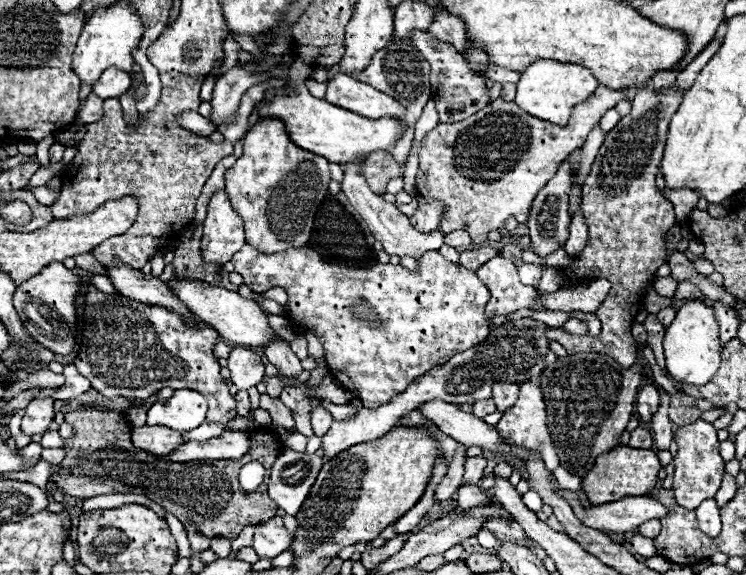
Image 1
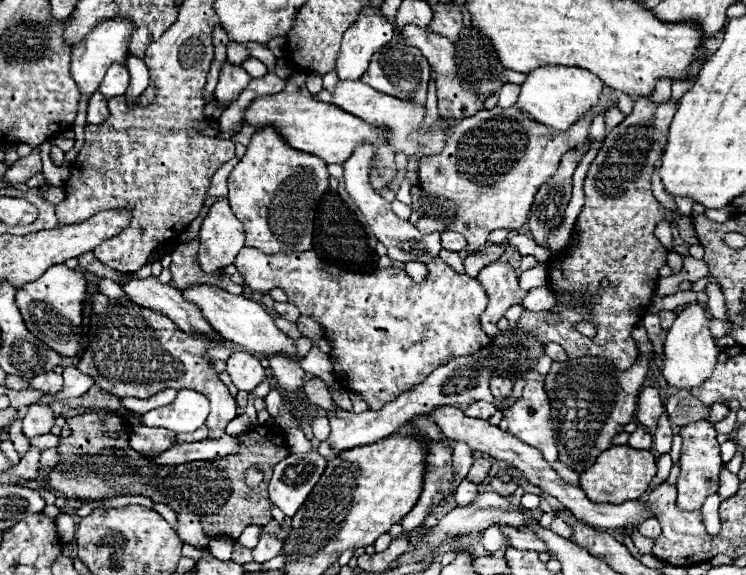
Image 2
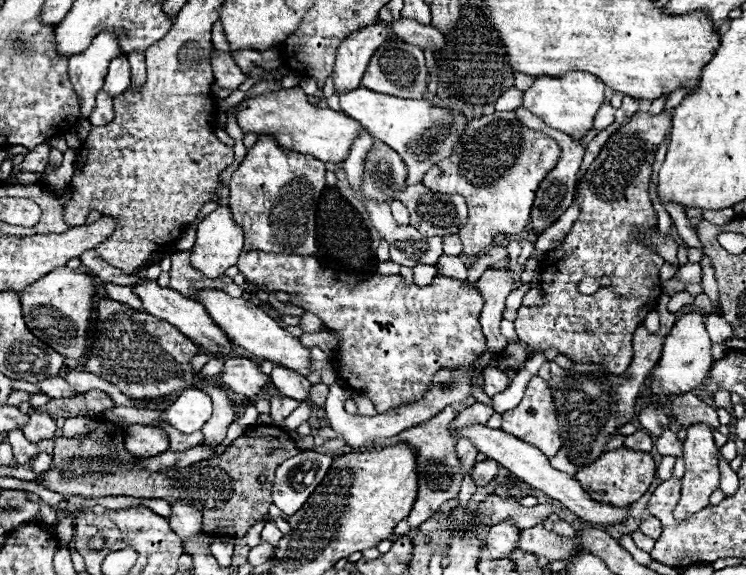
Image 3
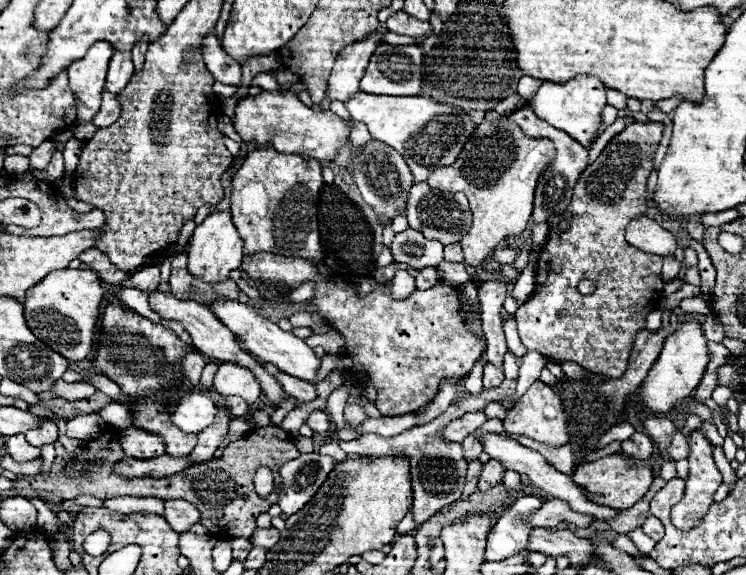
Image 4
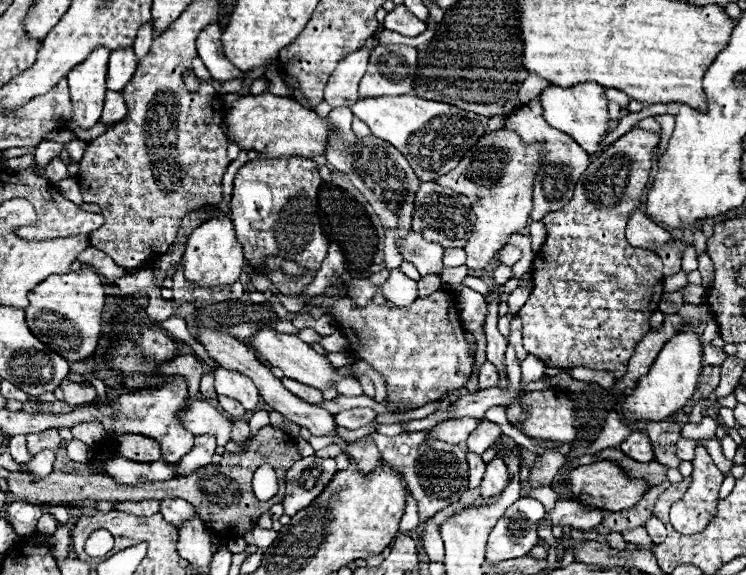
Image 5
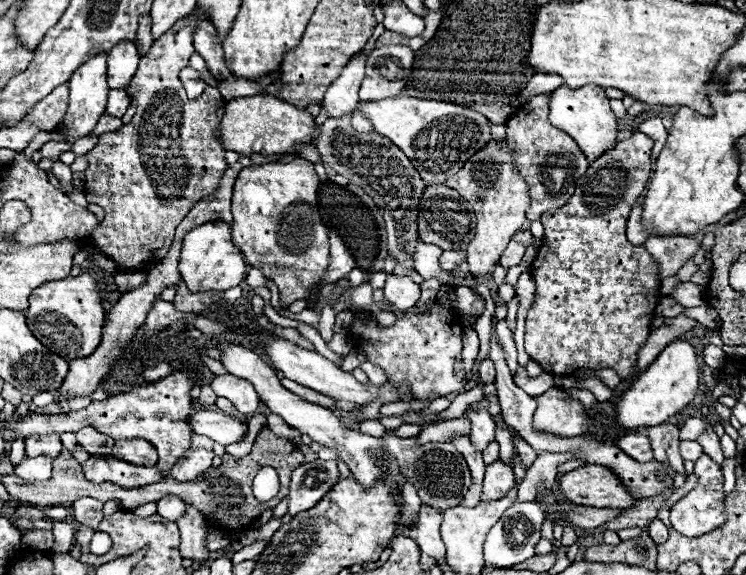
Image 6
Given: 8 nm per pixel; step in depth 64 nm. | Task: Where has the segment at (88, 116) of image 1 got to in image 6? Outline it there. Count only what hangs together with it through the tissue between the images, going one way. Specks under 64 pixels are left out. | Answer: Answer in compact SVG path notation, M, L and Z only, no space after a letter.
M110 90L108 94L108 106L106 106L106 114L114 116L114 118L122 118L126 114L130 106L130 98L126 94L126 90Z

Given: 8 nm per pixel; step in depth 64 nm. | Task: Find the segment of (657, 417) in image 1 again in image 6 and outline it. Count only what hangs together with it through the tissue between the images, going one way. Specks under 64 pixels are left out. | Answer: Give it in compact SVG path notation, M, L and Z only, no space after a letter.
M684 440L680 444L680 452L682 452L684 460L698 460L704 450L702 450L702 446L696 440Z

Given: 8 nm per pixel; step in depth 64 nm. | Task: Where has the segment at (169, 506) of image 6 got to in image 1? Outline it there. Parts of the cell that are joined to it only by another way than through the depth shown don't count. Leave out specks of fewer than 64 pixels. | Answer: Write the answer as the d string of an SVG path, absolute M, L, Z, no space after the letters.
M186 522L184 528L186 528L186 534L188 534L188 540L190 540L190 546L192 546L194 554L198 554L198 552L202 552L202 550L206 550L210 546L212 538L206 538L204 534L198 534L198 530L196 530L196 526L192 522Z

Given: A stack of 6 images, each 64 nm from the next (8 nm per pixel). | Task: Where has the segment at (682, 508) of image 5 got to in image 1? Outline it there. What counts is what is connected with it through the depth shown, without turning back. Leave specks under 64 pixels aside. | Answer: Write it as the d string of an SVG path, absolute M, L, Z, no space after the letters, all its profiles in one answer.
M698 420L694 424L678 428L674 438L678 442L678 454L674 458L674 464L676 464L676 470L674 470L676 502L686 510L696 510L702 500L712 498L718 492L720 480L724 476L724 462L718 452L716 428L710 422Z

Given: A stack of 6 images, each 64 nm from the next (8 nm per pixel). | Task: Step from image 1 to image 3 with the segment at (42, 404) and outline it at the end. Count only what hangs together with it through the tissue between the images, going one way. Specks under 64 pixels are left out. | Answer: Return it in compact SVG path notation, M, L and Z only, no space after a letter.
M30 410L30 422L24 428L24 436L30 442L40 442L40 440L52 440L56 432L56 422L48 414L38 414Z

